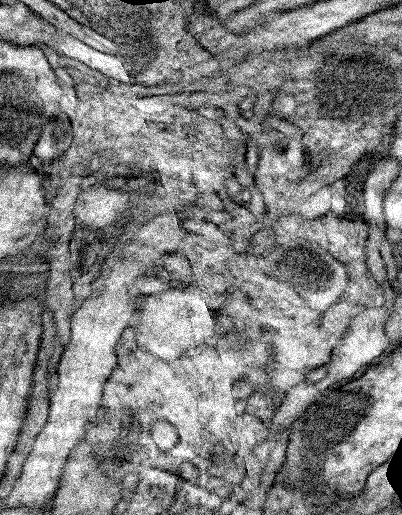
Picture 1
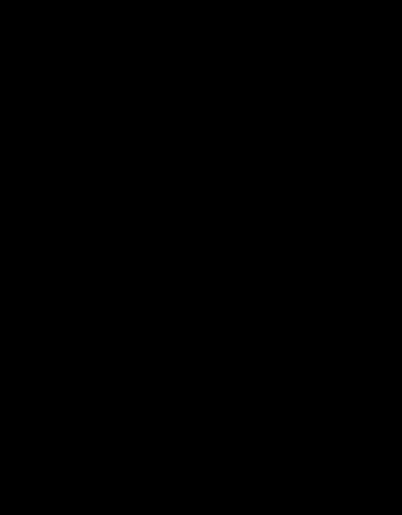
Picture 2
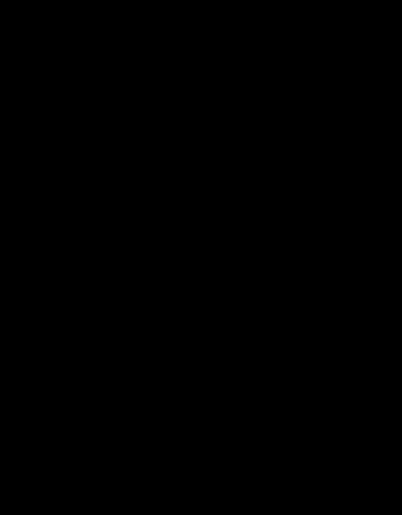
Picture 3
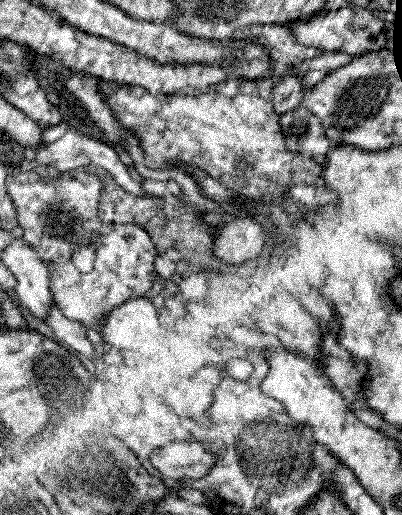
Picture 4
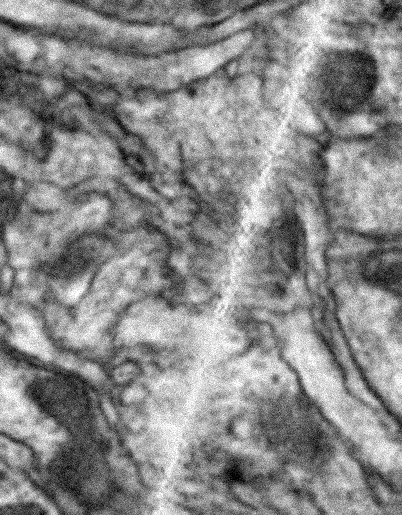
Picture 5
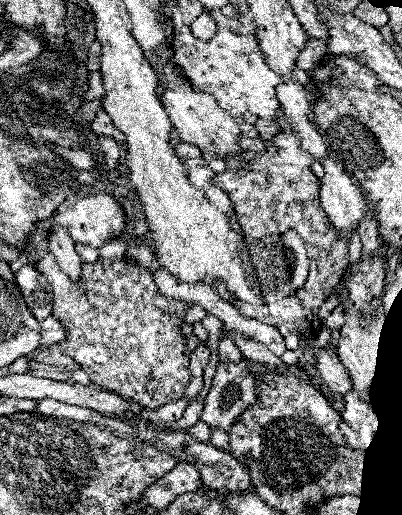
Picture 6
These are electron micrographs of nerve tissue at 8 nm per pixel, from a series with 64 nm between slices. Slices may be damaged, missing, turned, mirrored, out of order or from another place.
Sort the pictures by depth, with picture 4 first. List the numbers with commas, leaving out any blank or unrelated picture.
4, 5, 1, 6

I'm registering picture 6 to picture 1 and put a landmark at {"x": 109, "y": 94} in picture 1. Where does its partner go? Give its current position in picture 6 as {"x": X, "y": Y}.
{"x": 82, "y": 360}

